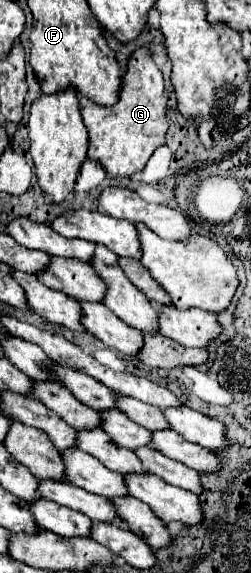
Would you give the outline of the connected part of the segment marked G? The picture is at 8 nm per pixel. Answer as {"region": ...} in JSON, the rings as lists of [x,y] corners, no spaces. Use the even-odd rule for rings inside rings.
{"region":[[[149,47],[133,51],[127,63],[127,73],[119,91],[119,101],[111,107],[97,105],[91,99],[81,97],[81,115],[89,129],[89,151],[87,155],[99,161],[111,177],[129,177],[143,171],[151,153],[165,141],[167,131],[167,99],[163,93],[163,75],[153,63]]]}

